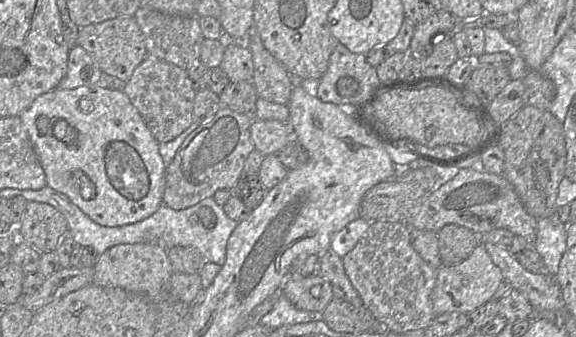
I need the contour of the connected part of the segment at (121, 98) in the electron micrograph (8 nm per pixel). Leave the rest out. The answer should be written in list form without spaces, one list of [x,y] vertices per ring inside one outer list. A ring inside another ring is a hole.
[[[99,85],[55,88],[38,96],[19,118],[44,170],[46,185],[66,196],[95,223],[107,227],[136,223],[162,204],[166,167],[159,154],[159,142],[123,91]]]

